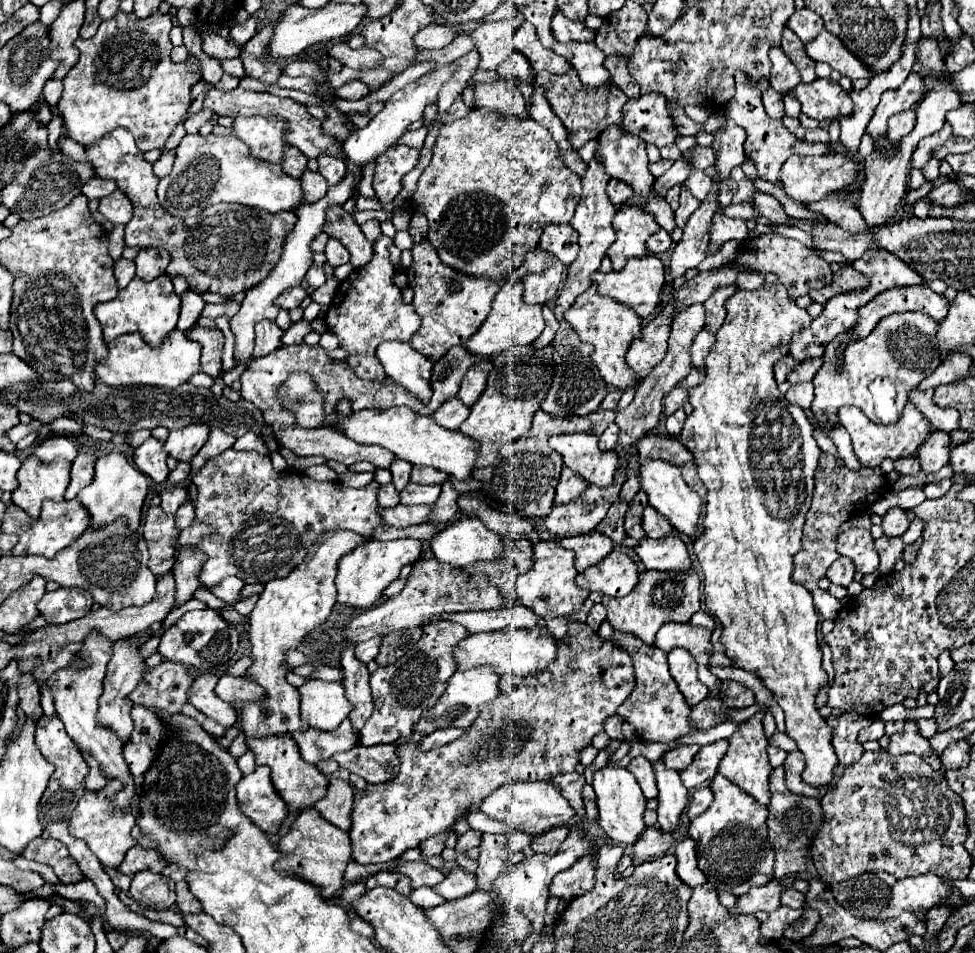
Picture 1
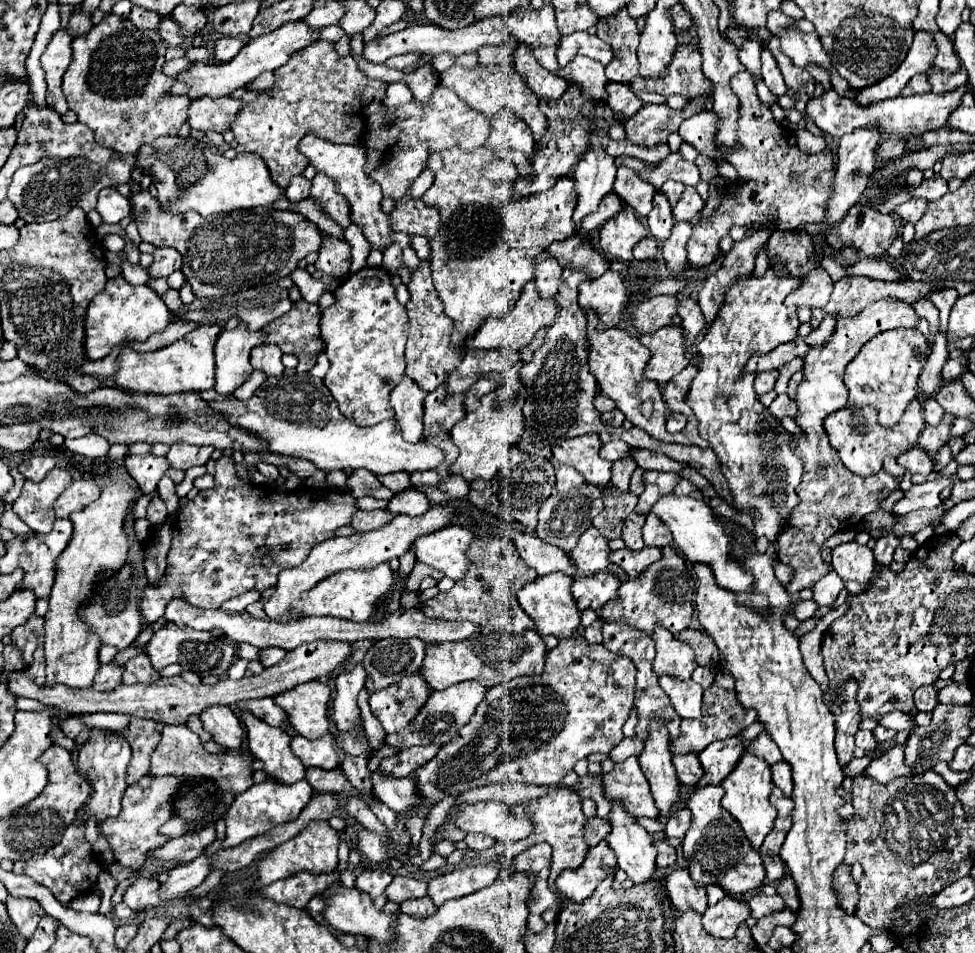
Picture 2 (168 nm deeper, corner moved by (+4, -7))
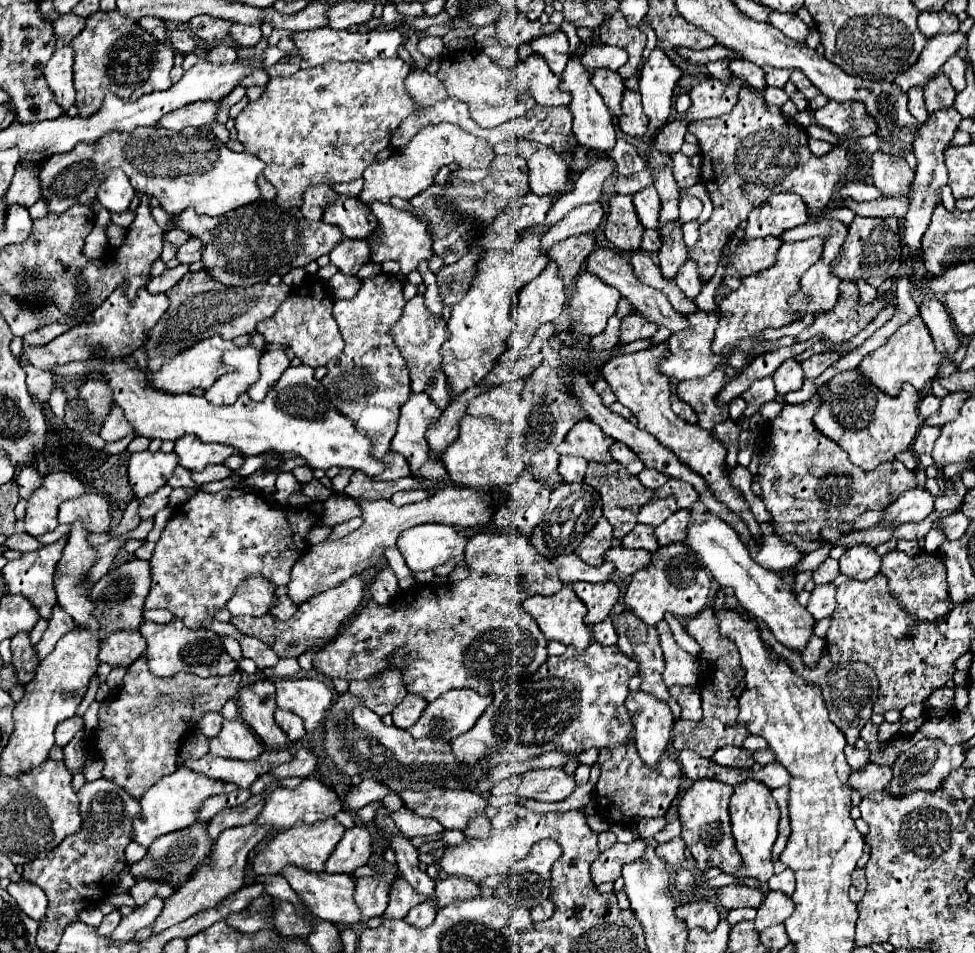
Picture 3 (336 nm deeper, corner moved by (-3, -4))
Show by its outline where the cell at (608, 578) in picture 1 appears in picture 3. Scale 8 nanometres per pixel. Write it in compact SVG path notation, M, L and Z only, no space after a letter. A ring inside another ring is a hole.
M575 582L573 584L575 594L583 600L583 604L587 606L587 616L585 616L585 624L593 626L597 622L603 622L611 608L617 604L619 600L619 588L615 582L607 582L607 584L587 584L587 582Z

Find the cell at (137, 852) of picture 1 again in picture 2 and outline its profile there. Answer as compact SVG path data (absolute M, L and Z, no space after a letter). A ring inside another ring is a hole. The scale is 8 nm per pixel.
M206 825L200 831L192 831L182 837L170 839L164 847L152 851L150 859L176 859L180 863L188 863L196 859L196 855L202 855L214 837L216 837L214 825Z

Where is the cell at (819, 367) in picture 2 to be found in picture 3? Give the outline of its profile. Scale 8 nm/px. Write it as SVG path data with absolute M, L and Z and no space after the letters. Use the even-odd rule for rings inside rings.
M815 394L811 400L807 400L803 404L787 404L781 410L781 414L769 424L769 436L765 442L765 448L775 450L773 458L771 458L771 462L761 460L761 464L759 464L761 490L763 490L761 500L775 520L773 530L779 538L783 536L783 540L795 542L795 546L803 554L809 554L821 546L819 544L821 528L825 528L825 526L835 528L841 522L851 522L859 514L863 514L865 510L883 510L883 508L887 508L887 504L891 504L891 500L897 500L899 494L917 486L915 472L907 470L905 464L899 460L881 464L873 472L865 472L861 468L855 468L849 462L843 448L839 448L839 444L835 444L833 440L827 440L827 436L823 436L815 428L815 424L811 424L815 410L819 410L819 398L821 396Z

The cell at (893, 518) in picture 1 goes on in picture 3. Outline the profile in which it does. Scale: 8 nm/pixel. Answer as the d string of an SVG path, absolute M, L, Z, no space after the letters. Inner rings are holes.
M891 550L881 556L881 572L889 578L889 588L897 596L897 600L919 620L933 622L951 610L949 594L947 594L947 580L945 580L945 566L939 564L939 556L913 560L905 552Z

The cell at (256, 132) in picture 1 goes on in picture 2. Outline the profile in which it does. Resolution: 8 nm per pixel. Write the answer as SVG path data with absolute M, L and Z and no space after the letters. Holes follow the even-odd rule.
M318 39L308 47L296 51L286 65L274 71L274 85L270 89L262 91L252 103L244 103L244 107L238 111L236 119L232 121L232 133L236 141L244 147L244 151L258 153L266 161L272 181L278 187L286 189L290 179L294 175L304 173L304 169L308 167L308 159L298 149L298 143L304 135L316 133L316 137L328 139L330 143L348 143L364 147L368 133L388 123L390 109L384 103L386 87L388 87L386 81L376 81L366 77L350 55L340 57L334 49L334 43Z

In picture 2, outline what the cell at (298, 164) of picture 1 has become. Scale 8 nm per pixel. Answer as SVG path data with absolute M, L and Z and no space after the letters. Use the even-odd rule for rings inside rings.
M298 175L296 179L292 179L292 183L284 191L284 195L290 203L298 203L300 199L308 199L310 197L310 181L304 175Z

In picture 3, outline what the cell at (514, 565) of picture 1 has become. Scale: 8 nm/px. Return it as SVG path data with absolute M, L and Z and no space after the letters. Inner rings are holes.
M475 534L467 542L465 562L469 566L469 576L457 584L413 584L411 588L401 590L387 606L379 606L371 600L365 610L345 624L331 644L317 652L313 666L329 678L363 680L381 672L387 666L385 656L397 646L405 646L411 652L411 658L405 662L403 680L409 692L421 694L427 702L453 688L473 688L479 694L489 696L509 682L531 676L549 654L547 640L543 632L539 632L535 620L523 612L523 602L533 594L555 594L561 588L557 568L535 552L527 534Z

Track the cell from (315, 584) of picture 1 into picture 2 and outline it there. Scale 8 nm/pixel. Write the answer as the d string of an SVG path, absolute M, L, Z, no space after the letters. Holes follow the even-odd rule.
M432 505L428 509L428 513L424 513L420 517L394 515L394 519L388 521L386 525L382 525L380 529L374 529L374 531L368 531L368 533L354 533L354 535L347 537L335 536L326 539L324 543L318 543L310 551L310 555L306 557L304 563L300 563L298 567L292 567L292 569L284 569L278 575L276 593L264 605L266 615L270 619L280 619L284 615L290 615L290 605L292 605L292 601L296 601L300 597L300 593L310 591L314 585L318 585L322 579L326 579L326 577L330 577L334 573L340 573L344 569L360 569L360 571L364 571L364 569L380 565L380 563L386 563L390 559L394 559L394 557L404 555L410 549L410 545L414 543L416 537L428 535L430 531L446 527L452 521L454 515L456 515L456 511L452 507Z

